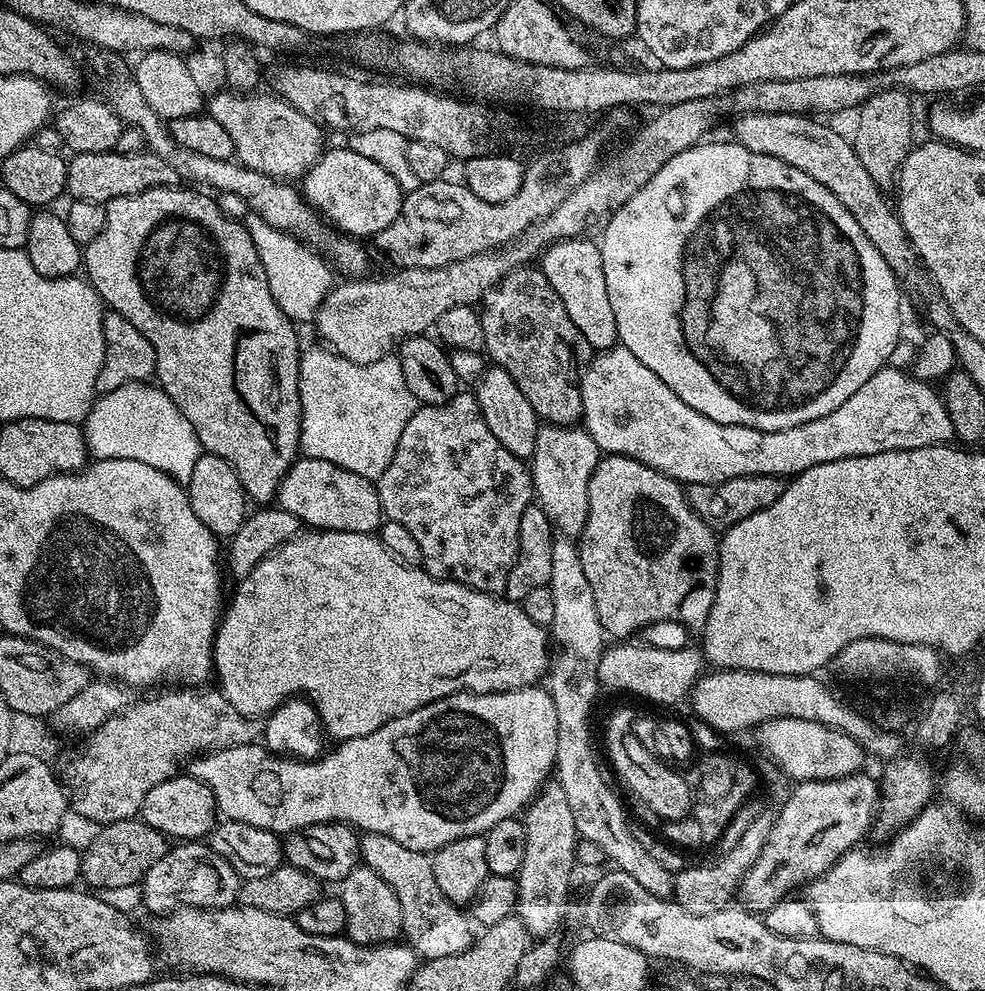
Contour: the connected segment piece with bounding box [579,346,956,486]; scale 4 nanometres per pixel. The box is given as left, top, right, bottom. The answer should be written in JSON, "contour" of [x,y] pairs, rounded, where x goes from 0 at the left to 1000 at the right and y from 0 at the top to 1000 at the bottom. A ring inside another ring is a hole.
{"contour":[[[632,349],[617,351],[614,355],[605,355],[598,365],[597,372],[592,372],[588,384],[591,398],[591,431],[603,442],[610,457],[618,460],[635,460],[644,462],[672,478],[682,480],[691,488],[728,488],[750,480],[791,480],[807,482],[813,476],[822,474],[827,468],[851,466],[864,460],[882,460],[892,456],[908,454],[928,454],[965,445],[971,440],[969,430],[964,426],[964,418],[958,409],[958,401],[950,396],[941,383],[931,383],[921,374],[898,369],[889,374],[876,390],[871,390],[851,414],[843,414],[843,418],[835,418],[835,422],[826,422],[822,426],[814,426],[810,430],[802,430],[798,434],[775,436],[761,430],[748,428],[730,428],[725,422],[717,422],[717,418],[709,418],[664,373],[652,369],[640,353]]]}

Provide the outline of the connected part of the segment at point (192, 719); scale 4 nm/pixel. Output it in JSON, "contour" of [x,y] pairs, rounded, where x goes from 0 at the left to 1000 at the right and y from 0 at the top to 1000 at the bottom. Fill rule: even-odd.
{"contour":[[[183,692],[178,696],[166,696],[171,698],[164,699],[159,706],[135,708],[91,740],[86,759],[73,759],[56,768],[55,775],[72,818],[78,819],[85,827],[94,827],[97,834],[133,827],[141,824],[148,801],[152,801],[160,789],[169,789],[180,782],[187,770],[188,774],[204,761],[261,750],[267,744],[269,728],[265,724],[251,723],[238,716],[226,698],[211,693]]]}

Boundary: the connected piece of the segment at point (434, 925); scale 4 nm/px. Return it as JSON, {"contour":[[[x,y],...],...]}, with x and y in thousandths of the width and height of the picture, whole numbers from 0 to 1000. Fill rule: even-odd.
{"contour":[[[373,840],[365,844],[365,865],[371,875],[384,881],[404,902],[405,914],[408,919],[407,943],[414,955],[427,968],[440,969],[445,966],[457,966],[479,956],[481,952],[481,940],[479,945],[480,933],[474,923],[471,923],[472,925],[461,924],[463,914],[455,910],[453,904],[449,902],[449,898],[444,894],[444,890],[441,889],[438,865],[434,861],[416,858],[415,855],[407,854],[404,850],[391,843]]]}

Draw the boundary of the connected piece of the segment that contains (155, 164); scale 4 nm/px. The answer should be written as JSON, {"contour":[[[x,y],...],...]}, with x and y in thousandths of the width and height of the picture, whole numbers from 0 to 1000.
{"contour":[[[144,152],[136,155],[112,153],[78,153],[69,161],[68,197],[73,202],[90,202],[106,206],[121,198],[144,196],[157,190],[182,190],[185,184],[181,176],[160,159],[160,155]]]}

